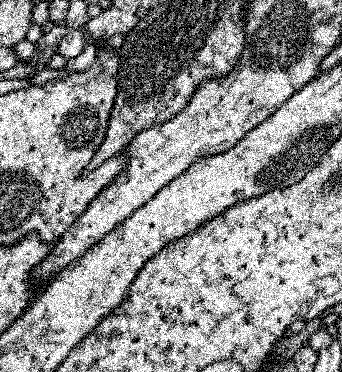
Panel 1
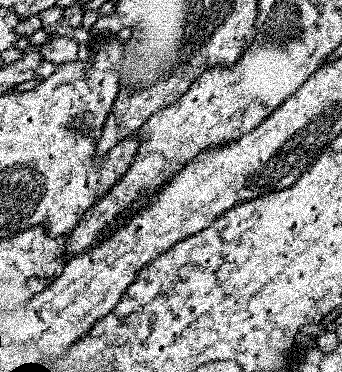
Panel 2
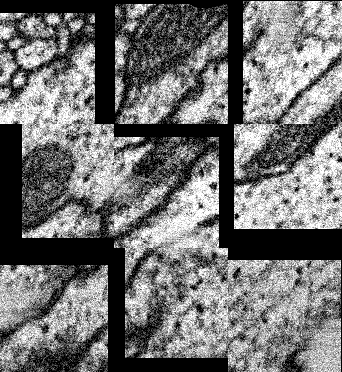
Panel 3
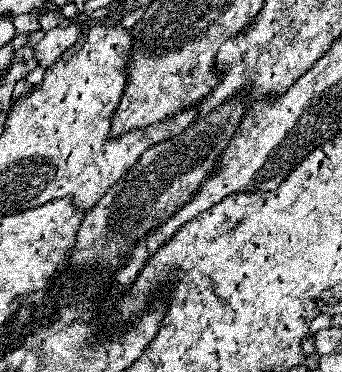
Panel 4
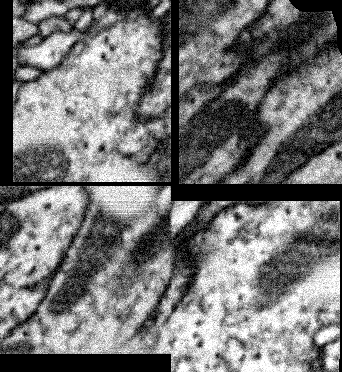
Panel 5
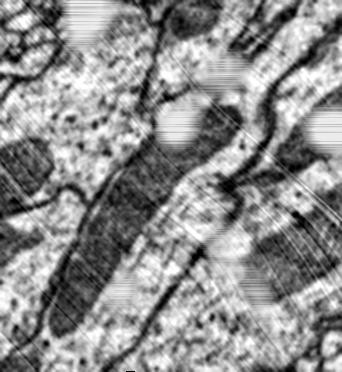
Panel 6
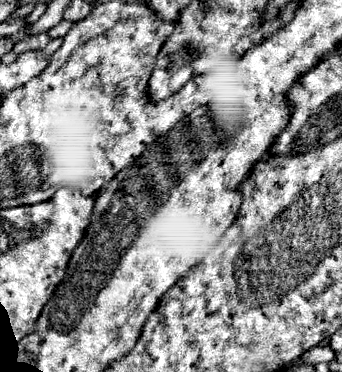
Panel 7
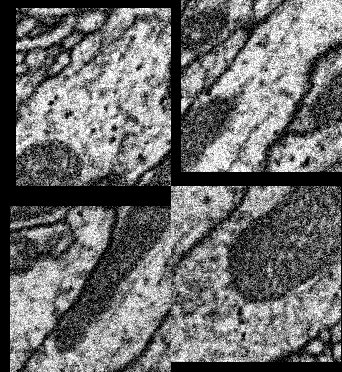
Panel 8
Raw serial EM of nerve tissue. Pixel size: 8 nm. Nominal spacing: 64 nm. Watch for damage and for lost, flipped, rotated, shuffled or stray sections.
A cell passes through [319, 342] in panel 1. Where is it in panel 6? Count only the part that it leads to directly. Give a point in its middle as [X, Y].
[333, 342]

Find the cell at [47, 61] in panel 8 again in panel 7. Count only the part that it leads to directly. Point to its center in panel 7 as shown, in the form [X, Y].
[33, 43]

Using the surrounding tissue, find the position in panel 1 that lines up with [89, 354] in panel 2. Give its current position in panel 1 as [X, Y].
[89, 357]

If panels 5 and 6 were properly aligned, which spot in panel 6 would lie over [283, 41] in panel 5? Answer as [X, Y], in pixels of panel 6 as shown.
[277, 46]

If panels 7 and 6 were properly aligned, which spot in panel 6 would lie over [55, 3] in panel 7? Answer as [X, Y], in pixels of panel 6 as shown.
[58, 0]

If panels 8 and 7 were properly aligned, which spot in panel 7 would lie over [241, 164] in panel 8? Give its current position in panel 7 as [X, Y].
[235, 175]

